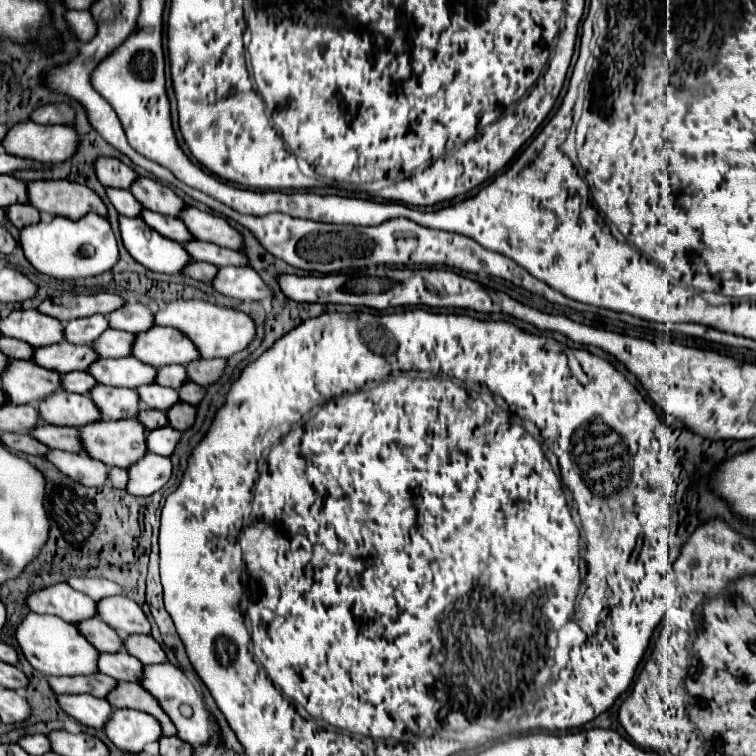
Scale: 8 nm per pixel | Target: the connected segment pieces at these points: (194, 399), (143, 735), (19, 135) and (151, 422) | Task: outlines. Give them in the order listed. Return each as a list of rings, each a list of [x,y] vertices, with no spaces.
[[[186,382],[186,384],[178,390],[178,394],[180,394],[180,400],[196,406],[196,404],[200,404],[202,398],[204,398],[204,388],[198,386],[198,384],[194,384],[194,382]]]
[[[114,710],[106,724],[108,738],[126,752],[142,752],[148,742],[156,742],[162,736],[160,722],[140,710]]]
[[[36,122],[14,124],[4,138],[4,150],[20,158],[58,164],[76,154],[78,132],[74,126],[44,126]]]
[[[142,410],[138,414],[138,420],[148,428],[148,430],[156,430],[162,426],[168,426],[168,416],[162,410]]]

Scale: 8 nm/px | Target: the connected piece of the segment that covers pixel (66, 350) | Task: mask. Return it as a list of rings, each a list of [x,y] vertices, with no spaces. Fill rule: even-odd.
[[[60,342],[36,350],[34,362],[46,366],[48,370],[60,370],[68,374],[74,370],[88,370],[92,362],[98,360],[98,354],[92,346],[76,346],[70,342]]]

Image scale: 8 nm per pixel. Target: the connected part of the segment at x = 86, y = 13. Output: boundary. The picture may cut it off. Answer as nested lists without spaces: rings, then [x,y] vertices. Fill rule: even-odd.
[[[68,10],[66,12],[66,20],[68,20],[70,28],[74,30],[74,34],[78,34],[78,32],[84,32],[86,34],[86,36],[82,34],[80,40],[88,42],[88,40],[92,40],[96,36],[98,26],[96,26],[96,20],[94,20],[94,16],[92,16],[90,10],[80,10],[80,12]]]

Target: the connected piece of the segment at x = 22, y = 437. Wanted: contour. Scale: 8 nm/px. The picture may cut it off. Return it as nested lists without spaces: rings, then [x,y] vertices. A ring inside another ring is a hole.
[[[10,432],[2,436],[2,442],[12,450],[12,452],[22,452],[22,454],[36,454],[36,456],[46,456],[48,446],[38,442],[34,436],[24,434],[24,432]]]

